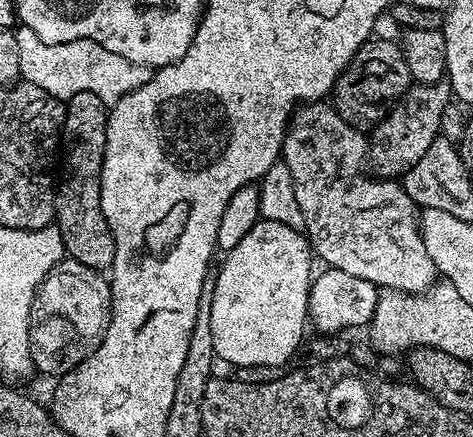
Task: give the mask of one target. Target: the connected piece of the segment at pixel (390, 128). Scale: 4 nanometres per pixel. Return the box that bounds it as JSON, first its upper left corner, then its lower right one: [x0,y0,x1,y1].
[370,80,452,179]

